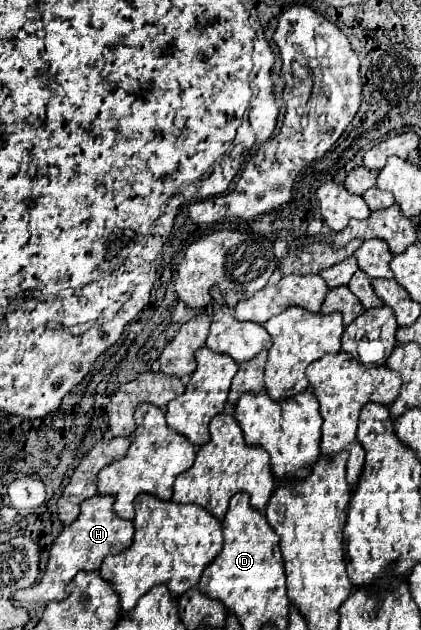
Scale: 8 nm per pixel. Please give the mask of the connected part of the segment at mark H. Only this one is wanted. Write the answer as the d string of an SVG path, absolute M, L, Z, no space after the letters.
M92 496L84 500L80 516L74 524L66 526L62 534L56 538L56 542L50 548L50 560L46 564L46 570L40 578L40 582L32 584L26 590L20 590L16 594L22 602L60 602L66 598L66 586L72 582L72 578L80 570L98 570L102 560L110 554L120 554L132 544L134 536L134 524L130 520L122 520L112 512L112 496Z

